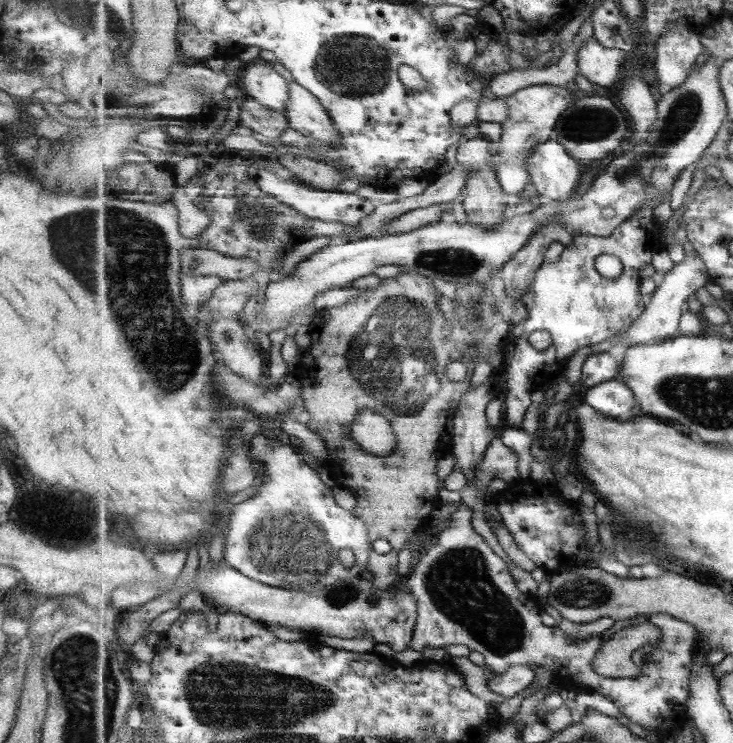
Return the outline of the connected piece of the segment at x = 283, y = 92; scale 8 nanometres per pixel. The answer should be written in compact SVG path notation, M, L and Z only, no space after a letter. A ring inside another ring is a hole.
M255 63L244 66L243 75L239 85L246 95L254 96L258 102L268 106L270 110L287 112L290 104L291 82L288 82L280 72L274 70L272 63Z

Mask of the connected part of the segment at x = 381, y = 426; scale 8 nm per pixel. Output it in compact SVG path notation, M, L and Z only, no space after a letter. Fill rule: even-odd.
M367 409L352 426L355 441L360 448L376 456L392 456L398 447L396 430L389 419Z

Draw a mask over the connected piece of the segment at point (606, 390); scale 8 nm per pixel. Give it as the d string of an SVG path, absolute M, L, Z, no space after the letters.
M618 379L589 389L586 395L586 402L609 418L620 418L626 414L634 414L632 410L639 410L634 390Z

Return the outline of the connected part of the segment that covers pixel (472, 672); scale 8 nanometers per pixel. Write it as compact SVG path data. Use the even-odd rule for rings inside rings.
M452 657L452 660L459 670L462 670L466 674L466 684L470 688L470 692L479 697L480 699L486 700L497 707L505 700L505 697L501 694L493 692L488 686L488 680L486 679L486 668L478 666L470 657Z

